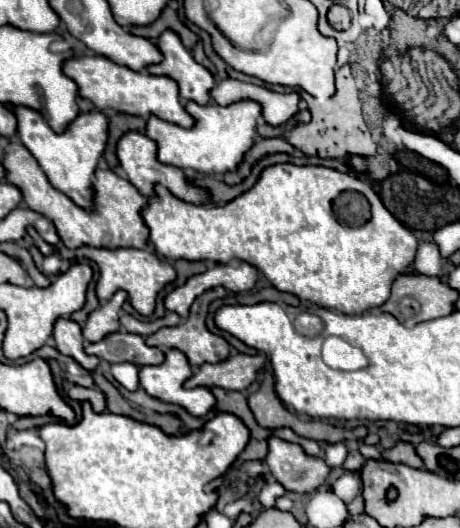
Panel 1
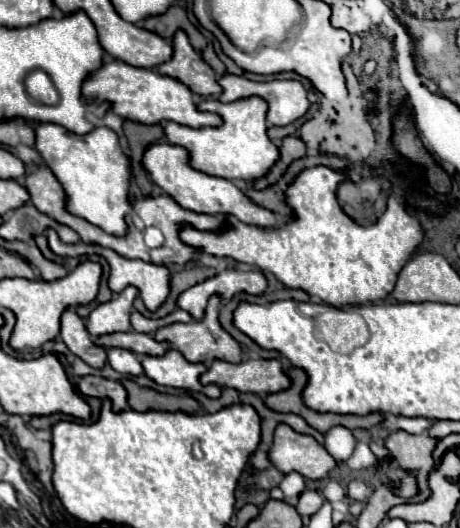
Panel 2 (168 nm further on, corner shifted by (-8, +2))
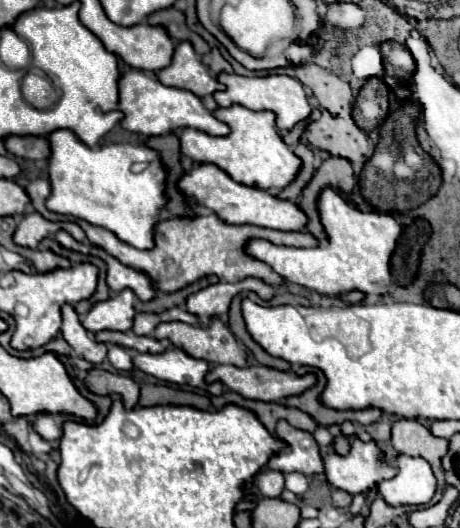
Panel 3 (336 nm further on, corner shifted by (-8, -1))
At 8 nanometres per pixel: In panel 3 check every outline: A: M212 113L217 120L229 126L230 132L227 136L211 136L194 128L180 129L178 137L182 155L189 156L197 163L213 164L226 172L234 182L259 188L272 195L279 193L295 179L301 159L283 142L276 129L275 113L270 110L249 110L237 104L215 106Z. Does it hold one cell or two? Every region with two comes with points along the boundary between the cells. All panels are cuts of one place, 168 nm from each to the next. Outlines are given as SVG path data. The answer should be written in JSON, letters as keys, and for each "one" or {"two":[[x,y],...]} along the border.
{"A":"one"}

